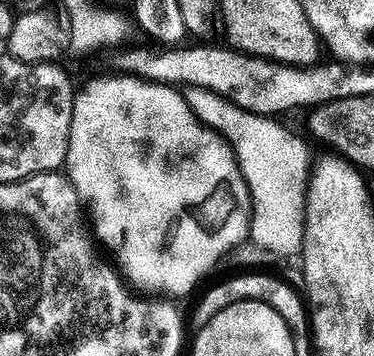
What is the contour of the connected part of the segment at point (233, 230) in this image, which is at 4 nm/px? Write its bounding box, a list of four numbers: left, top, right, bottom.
[64,72,251,296]

